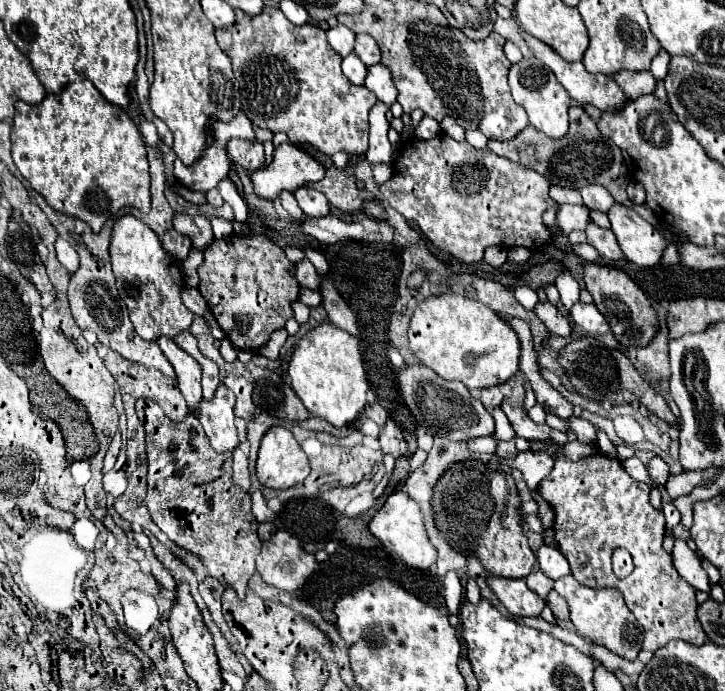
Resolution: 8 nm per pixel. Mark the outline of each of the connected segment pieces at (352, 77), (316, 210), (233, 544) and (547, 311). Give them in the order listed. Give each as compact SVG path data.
M352 52L352 54L348 54L348 56L342 60L342 72L344 72L344 76L346 76L352 84L362 86L368 68L366 68L366 66L362 64L362 60Z
M300 186L294 192L294 196L298 200L298 206L302 208L302 212L308 218L322 218L322 216L330 214L330 204L322 192L318 192L310 186Z
M148 398L136 402L136 414L146 428L146 506L150 516L174 544L198 554L210 576L230 584L238 596L246 596L248 578L256 570L254 560L260 552L260 538L256 534L258 522L250 510L250 494L232 480L232 454L216 452L210 446L194 414L188 414L182 422L172 422Z
M550 302L538 304L534 312L538 314L538 318L546 324L546 328L548 328L550 332L554 332L554 334L558 334L558 336L570 336L570 334L572 334L570 322L568 322L564 316L560 316L560 312L554 308L554 304L550 304Z

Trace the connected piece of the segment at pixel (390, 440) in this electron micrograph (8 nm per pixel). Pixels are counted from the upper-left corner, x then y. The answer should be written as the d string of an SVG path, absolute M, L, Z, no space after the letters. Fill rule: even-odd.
M388 420L386 426L380 430L380 446L382 446L382 452L384 454L390 454L394 458L400 458L406 454L408 446L406 446L406 440L402 436L402 430L400 426L394 422L394 420Z

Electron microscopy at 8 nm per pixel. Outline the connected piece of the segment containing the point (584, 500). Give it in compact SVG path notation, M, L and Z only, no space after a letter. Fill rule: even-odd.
M530 440L530 450L532 452L546 452L554 458L554 468L552 472L538 484L538 494L552 506L554 510L554 542L556 548L566 556L566 560L572 566L572 576L586 584L586 586L616 586L622 594L624 600L628 602L628 608L632 614L638 618L638 622L644 626L644 640L642 640L642 650L658 650L670 640L684 640L688 644L704 644L706 634L696 618L696 598L694 598L694 588L676 572L672 564L672 556L662 548L664 540L664 516L662 512L654 510L652 504L648 502L648 492L650 486L644 482L636 482L620 464L616 458L608 456L588 456L580 458L578 462L572 462L570 458L562 456L560 444L554 444L552 440ZM614 548L626 548L632 554L634 570L626 578L616 578L612 568L610 568L610 554Z

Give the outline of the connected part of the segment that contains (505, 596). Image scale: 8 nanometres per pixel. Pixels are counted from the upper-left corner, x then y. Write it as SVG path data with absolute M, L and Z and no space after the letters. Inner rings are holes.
M490 576L490 588L496 592L500 602L512 612L514 616L540 616L542 608L546 606L546 600L534 594L522 578L498 578Z

